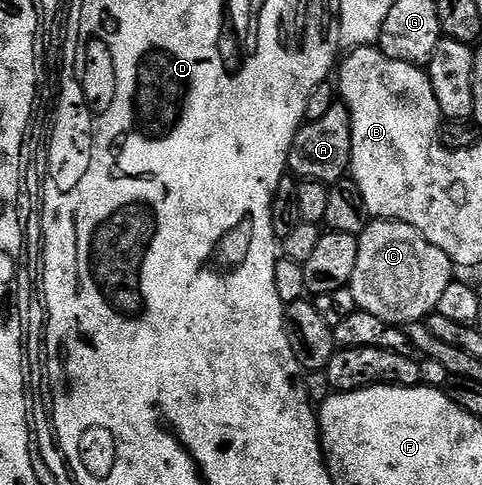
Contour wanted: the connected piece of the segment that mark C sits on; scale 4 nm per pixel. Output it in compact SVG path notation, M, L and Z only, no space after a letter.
M376 219L368 222L359 236L357 269L349 284L358 310L373 313L381 321L406 325L426 320L435 311L445 285L453 282L453 264L437 245L425 241L417 229L398 219Z

